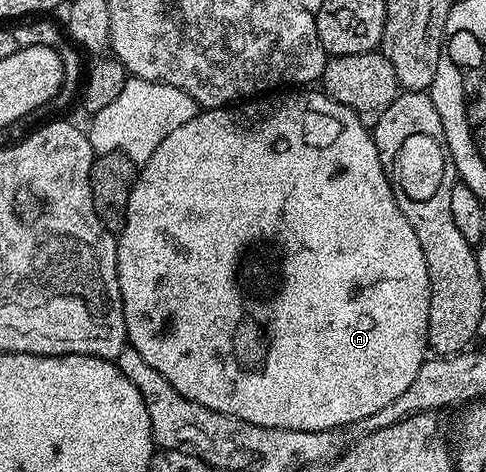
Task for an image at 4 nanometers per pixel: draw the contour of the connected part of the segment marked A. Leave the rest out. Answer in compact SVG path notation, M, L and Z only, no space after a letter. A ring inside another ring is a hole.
M279 91L274 95L259 95L254 99L244 100L221 109L204 109L196 112L189 123L176 127L170 135L165 135L162 143L157 143L157 151L149 155L149 159L138 170L135 186L129 195L129 207L125 215L123 230L117 235L117 271L119 272L119 290L123 300L123 314L129 345L136 349L137 354L145 359L149 366L159 371L164 379L172 384L181 396L199 403L213 411L224 412L225 415L236 416L248 423L260 424L261 427L292 429L303 432L339 431L342 425L355 425L358 421L367 421L370 417L379 417L393 399L397 399L417 379L417 371L421 371L423 362L428 360L429 346L427 332L429 331L429 271L425 263L425 255L421 251L421 243L417 243L417 235L413 235L413 227L409 227L409 219L397 207L397 199L391 190L389 179L381 167L379 152L375 146L372 130L357 119L357 115L349 107L337 103L322 91L316 93L291 93L295 91Z

